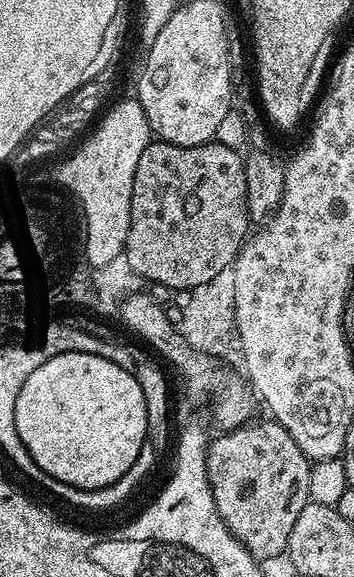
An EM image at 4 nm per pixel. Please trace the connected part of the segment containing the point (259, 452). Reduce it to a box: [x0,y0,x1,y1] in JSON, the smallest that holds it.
[207,421,311,561]

